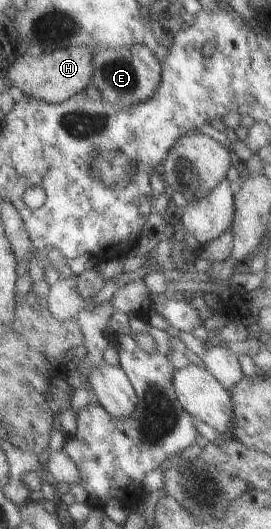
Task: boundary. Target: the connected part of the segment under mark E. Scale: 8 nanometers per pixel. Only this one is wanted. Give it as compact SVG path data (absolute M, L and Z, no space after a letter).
M134 44L129 48L99 49L91 57L90 83L97 86L101 100L126 109L146 101L159 86L161 67L157 59L144 44Z

